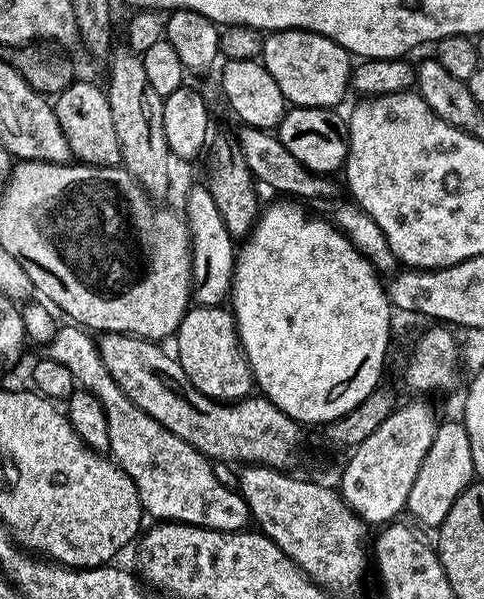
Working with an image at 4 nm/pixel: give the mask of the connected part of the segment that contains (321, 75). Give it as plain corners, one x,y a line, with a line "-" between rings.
273,31
263,40
261,62
269,69
284,100
297,107
338,108
351,87
353,56
329,37
312,31

